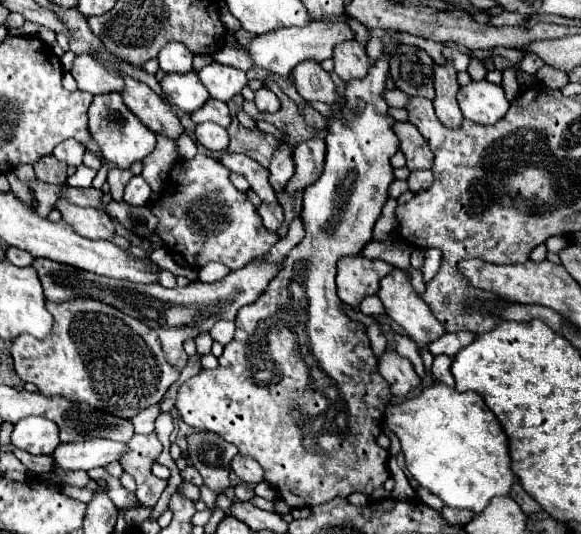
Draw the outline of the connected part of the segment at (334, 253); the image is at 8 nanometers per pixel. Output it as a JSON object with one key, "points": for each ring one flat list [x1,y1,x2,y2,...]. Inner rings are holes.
{"points":[[389,29,389,35,381,39,383,57,369,67,369,73,363,79,351,79,345,85,341,119,331,119,327,125,327,155,323,175,319,175,319,181,311,183,311,187,303,191,303,241,289,251,281,273,273,277,257,303,239,309,235,317,235,339,225,345,223,355,219,357,219,367,201,369,177,389,175,397,175,409,189,427,195,431,211,431,225,441,235,443,241,455,259,461,265,469,265,481,281,491,279,499,293,509,315,507,335,497,349,497,355,491,373,499,391,497,391,493,383,489,383,483,389,479,389,451,377,445,377,435,383,429,383,413,391,399,391,391,389,383,379,375,377,359,371,351,365,329,361,323,351,321,341,309,341,301,335,293,335,273,341,257,359,255,365,243,371,241,373,225,381,215,381,209,389,197,387,189,395,179,391,157,399,149,399,139,393,131,395,119,389,115,391,105,385,101,383,93,389,63,401,47,399,35,403,33],[359,101,365,101,363,109,357,109],[319,371,323,375,323,383,317,383],[311,421,313,435,307,435,305,425]]}

